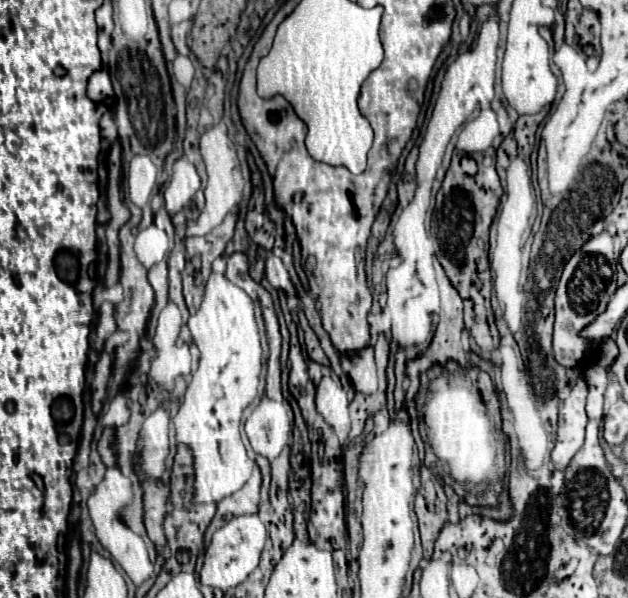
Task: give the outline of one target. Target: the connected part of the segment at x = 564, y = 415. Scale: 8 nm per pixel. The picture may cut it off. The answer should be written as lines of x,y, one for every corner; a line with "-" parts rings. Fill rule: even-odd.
584,376
577,379
570,396
564,401
564,407
558,413
558,439
552,451
552,461
558,471
564,471
574,457
574,453
584,443
584,429
588,423
586,399
588,385

